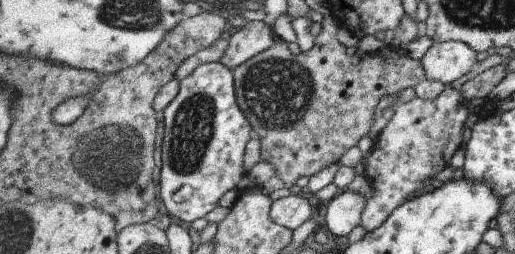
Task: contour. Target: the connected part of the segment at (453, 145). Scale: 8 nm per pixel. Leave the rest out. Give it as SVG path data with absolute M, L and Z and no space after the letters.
M448 88L436 99L415 98L403 104L383 129L372 151L364 177L371 183L375 196L370 198L362 224L369 232L377 230L408 202L409 195L425 187L425 177L437 177L449 167L457 149L465 143L470 103L462 89Z

